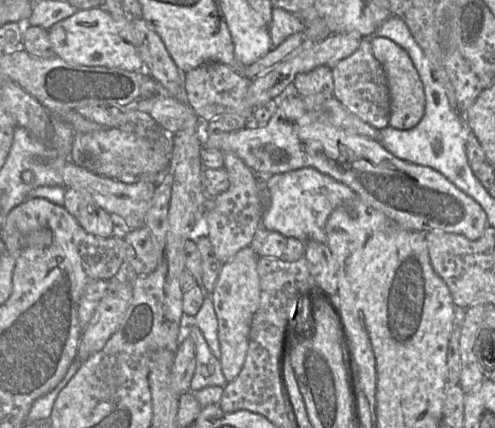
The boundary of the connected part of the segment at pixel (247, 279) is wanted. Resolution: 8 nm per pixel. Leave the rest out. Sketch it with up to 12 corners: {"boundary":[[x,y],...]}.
{"boundary":[[242,248],[207,293],[228,382],[243,367],[261,289],[258,255]]}

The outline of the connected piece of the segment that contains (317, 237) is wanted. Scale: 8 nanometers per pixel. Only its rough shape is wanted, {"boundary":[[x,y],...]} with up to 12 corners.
{"boundary":[[311,167],[269,176],[260,227],[326,243],[331,214],[357,198]]}

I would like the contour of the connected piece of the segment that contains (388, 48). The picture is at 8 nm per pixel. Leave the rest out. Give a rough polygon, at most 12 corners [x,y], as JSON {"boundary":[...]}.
{"boundary":[[373,37],[390,94],[389,127],[409,130],[425,93],[406,50]]}

